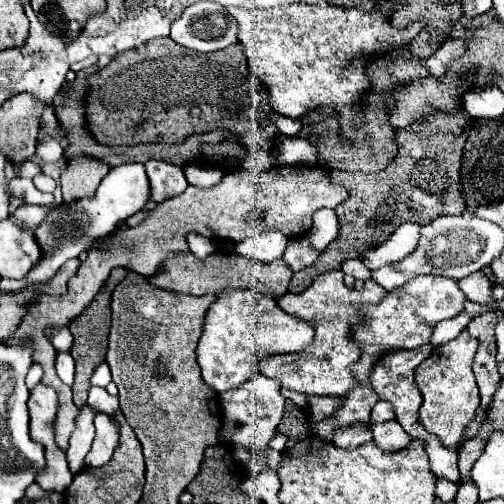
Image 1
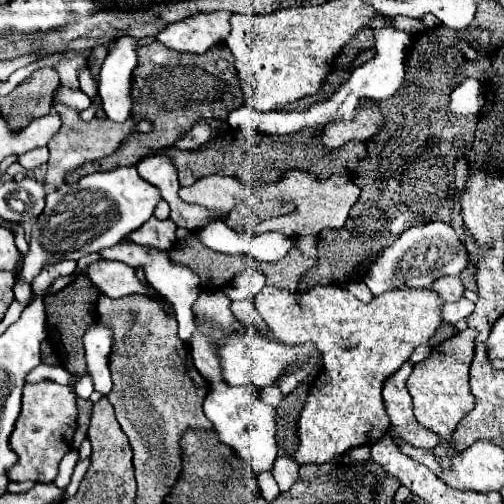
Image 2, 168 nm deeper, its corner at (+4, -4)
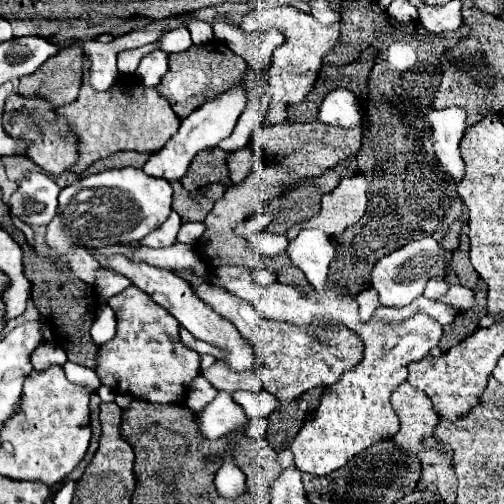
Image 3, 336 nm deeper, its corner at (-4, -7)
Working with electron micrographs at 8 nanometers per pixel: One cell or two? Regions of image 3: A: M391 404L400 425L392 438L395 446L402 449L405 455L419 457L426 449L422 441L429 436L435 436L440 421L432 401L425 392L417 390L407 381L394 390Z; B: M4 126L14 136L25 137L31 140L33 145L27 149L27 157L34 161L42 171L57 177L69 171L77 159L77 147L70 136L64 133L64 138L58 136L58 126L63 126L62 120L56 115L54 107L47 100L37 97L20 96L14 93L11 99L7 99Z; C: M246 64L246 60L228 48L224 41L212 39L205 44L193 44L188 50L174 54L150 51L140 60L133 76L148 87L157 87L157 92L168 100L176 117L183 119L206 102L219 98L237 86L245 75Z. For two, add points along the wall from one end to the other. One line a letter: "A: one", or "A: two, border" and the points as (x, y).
A: one
B: one
C: two, border (169, 54), (167, 56), (167, 69), (159, 79), (157, 86)

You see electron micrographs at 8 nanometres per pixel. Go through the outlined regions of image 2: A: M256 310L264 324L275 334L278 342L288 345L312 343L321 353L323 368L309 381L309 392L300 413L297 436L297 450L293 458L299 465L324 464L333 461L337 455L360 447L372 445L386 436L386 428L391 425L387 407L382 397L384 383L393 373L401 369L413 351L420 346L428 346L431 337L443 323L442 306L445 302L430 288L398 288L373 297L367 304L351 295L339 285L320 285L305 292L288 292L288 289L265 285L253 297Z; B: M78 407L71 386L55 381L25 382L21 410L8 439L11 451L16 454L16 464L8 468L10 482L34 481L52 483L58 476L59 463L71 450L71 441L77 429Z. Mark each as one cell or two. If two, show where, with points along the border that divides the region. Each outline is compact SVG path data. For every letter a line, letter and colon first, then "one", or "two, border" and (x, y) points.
A: one
B: one

